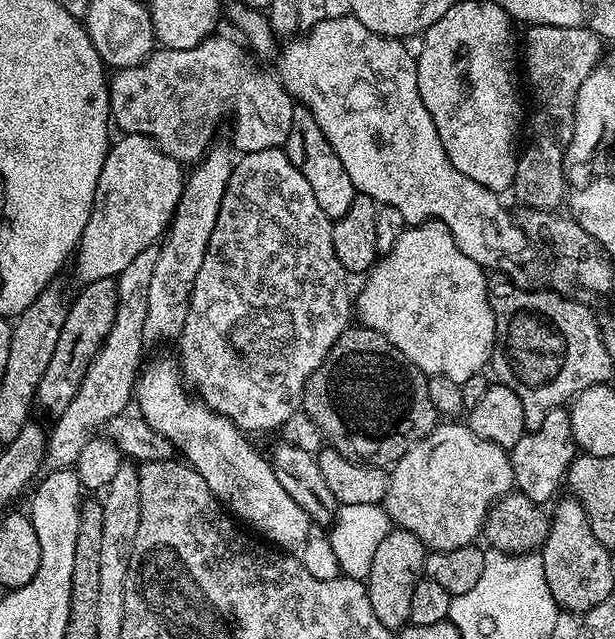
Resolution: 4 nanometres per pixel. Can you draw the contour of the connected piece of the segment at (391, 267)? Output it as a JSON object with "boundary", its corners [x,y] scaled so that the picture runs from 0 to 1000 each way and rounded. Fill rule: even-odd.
{"boundary":[[[694,343],[691,349],[659,354],[655,365],[647,371],[647,377],[641,380],[641,390],[626,393],[616,401],[611,416],[597,426],[595,435],[590,438],[593,443],[585,462],[582,455],[577,463],[576,487],[580,495],[585,491],[584,504],[590,510],[621,521],[621,527],[628,527],[628,534],[641,538],[691,587],[698,590],[706,587],[732,590],[732,596],[750,601],[764,590],[782,585],[795,573],[800,548],[807,538],[807,493],[800,488],[800,479],[793,469],[797,443],[795,438],[787,438],[787,430],[790,432],[789,419],[779,418],[771,408],[764,408],[764,402],[758,402],[758,396],[751,396],[751,390],[745,390],[745,383],[725,351],[711,343]]]}

